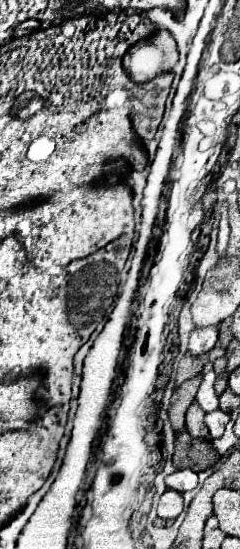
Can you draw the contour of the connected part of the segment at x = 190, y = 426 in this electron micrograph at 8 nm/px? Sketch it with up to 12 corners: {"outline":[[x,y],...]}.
{"outline":[[192,403],[186,413],[186,431],[206,439],[204,411]]}

